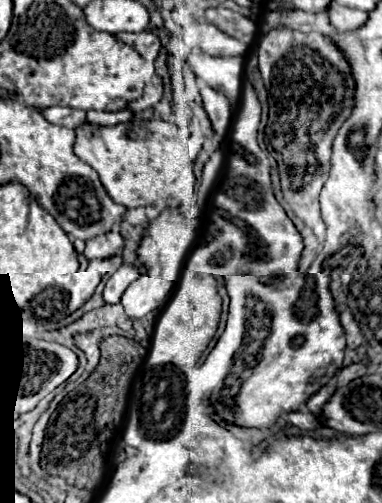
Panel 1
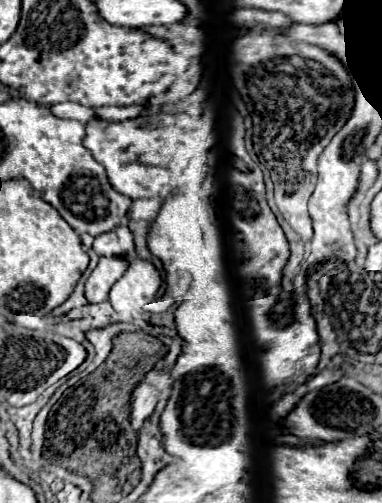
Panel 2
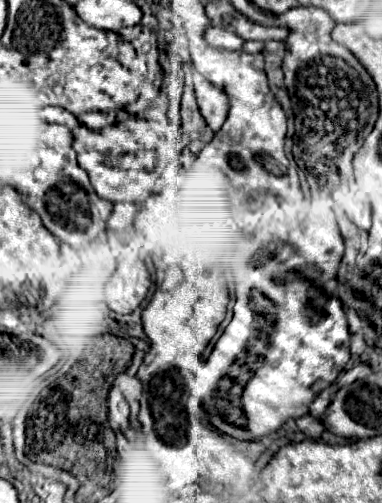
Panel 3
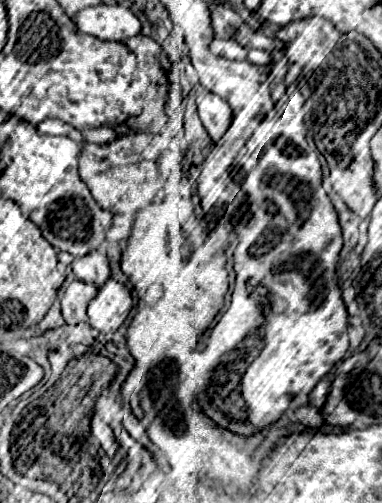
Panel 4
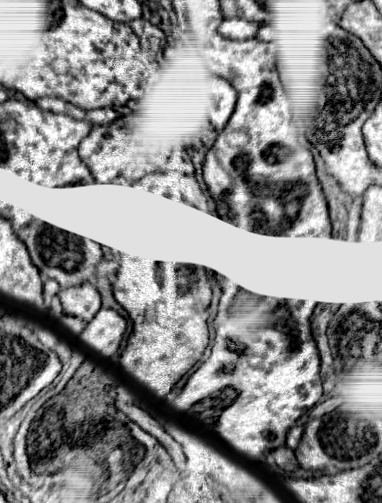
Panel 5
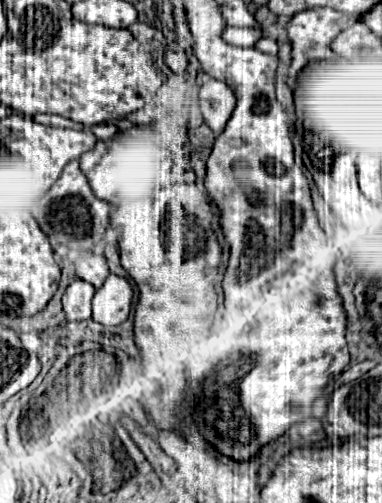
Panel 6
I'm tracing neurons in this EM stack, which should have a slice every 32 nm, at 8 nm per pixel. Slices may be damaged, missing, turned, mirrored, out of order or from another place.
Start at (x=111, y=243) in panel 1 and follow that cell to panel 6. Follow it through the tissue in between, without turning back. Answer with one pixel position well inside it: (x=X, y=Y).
(x=93, y=268)

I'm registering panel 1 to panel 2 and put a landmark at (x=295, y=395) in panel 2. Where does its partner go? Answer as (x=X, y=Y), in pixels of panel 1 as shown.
(x=327, y=388)

